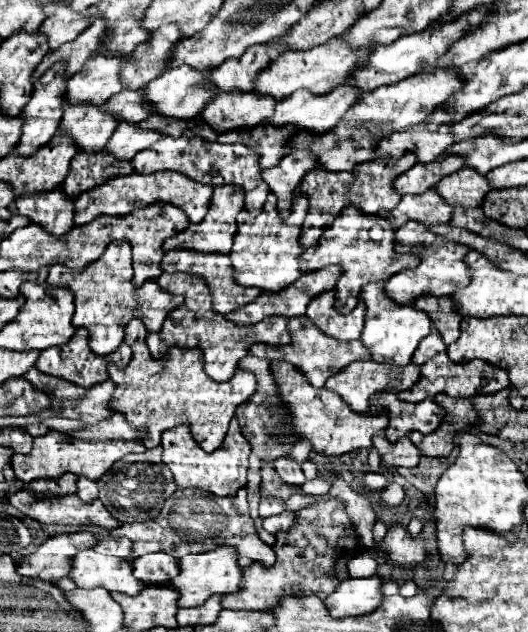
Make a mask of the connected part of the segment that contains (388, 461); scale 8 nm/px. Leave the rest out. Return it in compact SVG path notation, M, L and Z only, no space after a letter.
M377 434L373 438L373 446L377 448L381 456L381 466L385 468L413 468L419 464L419 450L415 450L413 442L409 438L401 438L395 444L389 444L383 434Z

